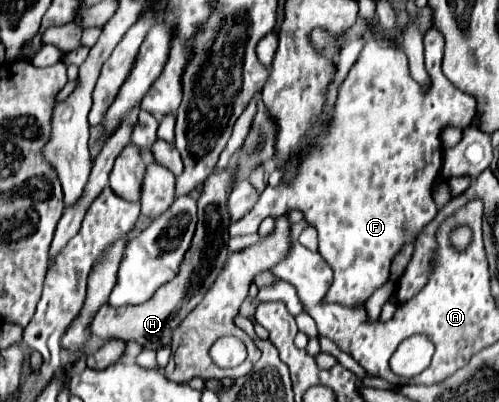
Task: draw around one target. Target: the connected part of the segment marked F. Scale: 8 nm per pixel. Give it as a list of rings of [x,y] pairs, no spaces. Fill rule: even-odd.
[[[431,28],[429,32],[424,35],[424,56],[425,66],[431,64],[431,86],[429,88],[423,88],[419,82],[415,82],[411,78],[411,72],[409,72],[409,64],[407,64],[407,56],[403,50],[399,48],[387,48],[387,46],[381,46],[377,40],[369,38],[357,58],[357,62],[353,64],[353,68],[349,70],[345,82],[339,86],[339,96],[337,96],[337,102],[333,106],[333,116],[327,124],[327,132],[325,136],[315,144],[311,146],[311,150],[307,150],[307,154],[299,160],[297,168],[295,168],[295,176],[291,178],[291,182],[281,182],[279,186],[271,188],[267,186],[261,194],[261,198],[257,200],[257,204],[249,210],[249,214],[243,216],[243,220],[237,220],[233,224],[229,225],[229,235],[239,236],[257,233],[258,227],[267,218],[267,216],[283,216],[287,210],[301,210],[303,216],[305,216],[305,222],[309,226],[313,226],[319,234],[319,254],[321,258],[329,264],[329,268],[333,270],[333,284],[329,286],[325,298],[323,298],[323,304],[341,304],[341,306],[347,306],[347,308],[361,308],[365,306],[367,298],[371,298],[371,294],[381,288],[387,280],[389,280],[389,266],[391,266],[391,260],[393,256],[405,246],[405,244],[413,244],[417,234],[435,218],[437,210],[435,210],[435,202],[431,198],[431,192],[433,192],[433,184],[441,172],[441,166],[443,166],[443,144],[441,144],[441,134],[447,126],[455,126],[455,128],[467,128],[471,124],[471,118],[475,116],[475,98],[471,94],[463,94],[461,90],[455,90],[455,86],[443,76],[441,72],[441,58],[443,58],[443,46],[445,46],[445,40],[443,40],[443,34],[437,30],[437,28]]]

